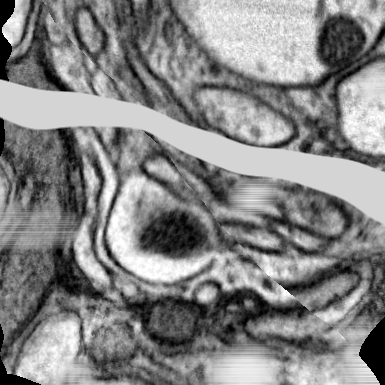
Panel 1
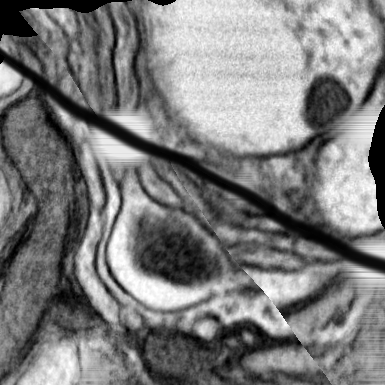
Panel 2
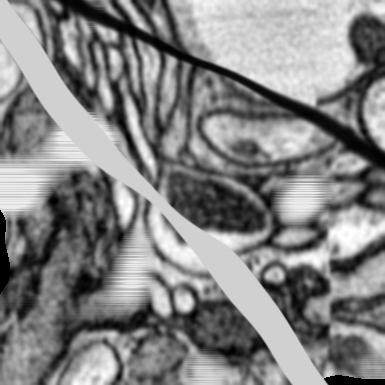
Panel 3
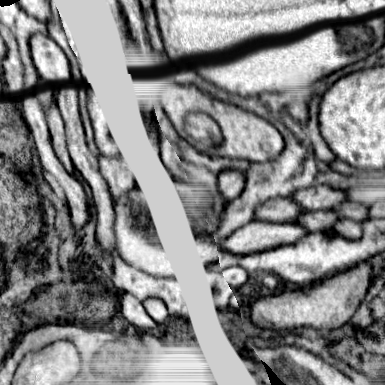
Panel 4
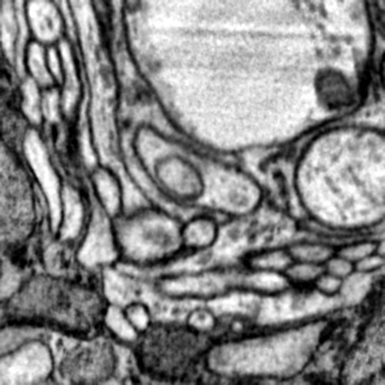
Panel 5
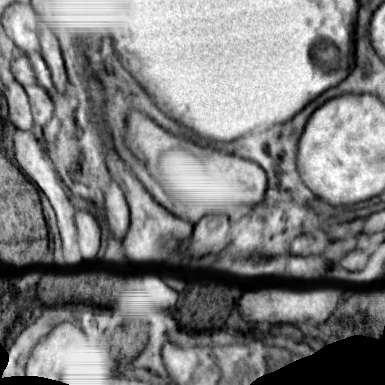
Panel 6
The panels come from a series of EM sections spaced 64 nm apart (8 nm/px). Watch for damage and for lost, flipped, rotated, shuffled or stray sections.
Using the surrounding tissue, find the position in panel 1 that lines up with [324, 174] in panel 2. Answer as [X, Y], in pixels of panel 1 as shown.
[342, 109]

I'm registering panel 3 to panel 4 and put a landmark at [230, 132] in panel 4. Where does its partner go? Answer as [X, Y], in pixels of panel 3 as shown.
[268, 146]

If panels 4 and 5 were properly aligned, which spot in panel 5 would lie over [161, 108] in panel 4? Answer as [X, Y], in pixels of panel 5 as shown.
[142, 155]

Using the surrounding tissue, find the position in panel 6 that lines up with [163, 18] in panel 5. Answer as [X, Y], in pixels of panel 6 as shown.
[148, 12]

